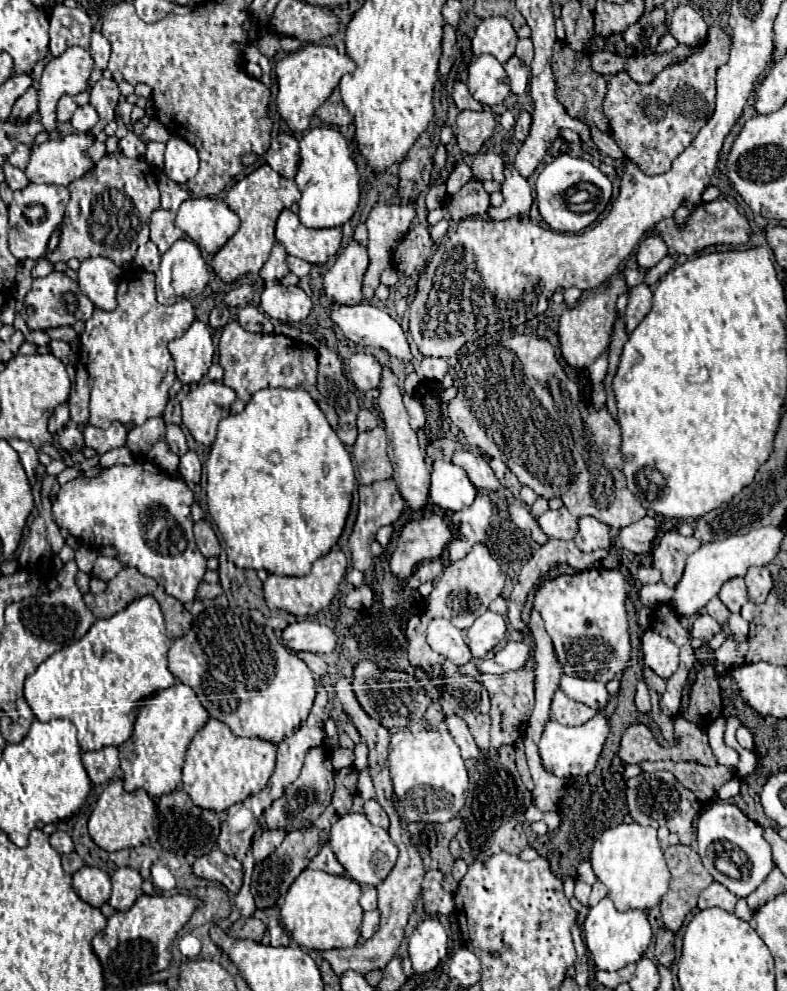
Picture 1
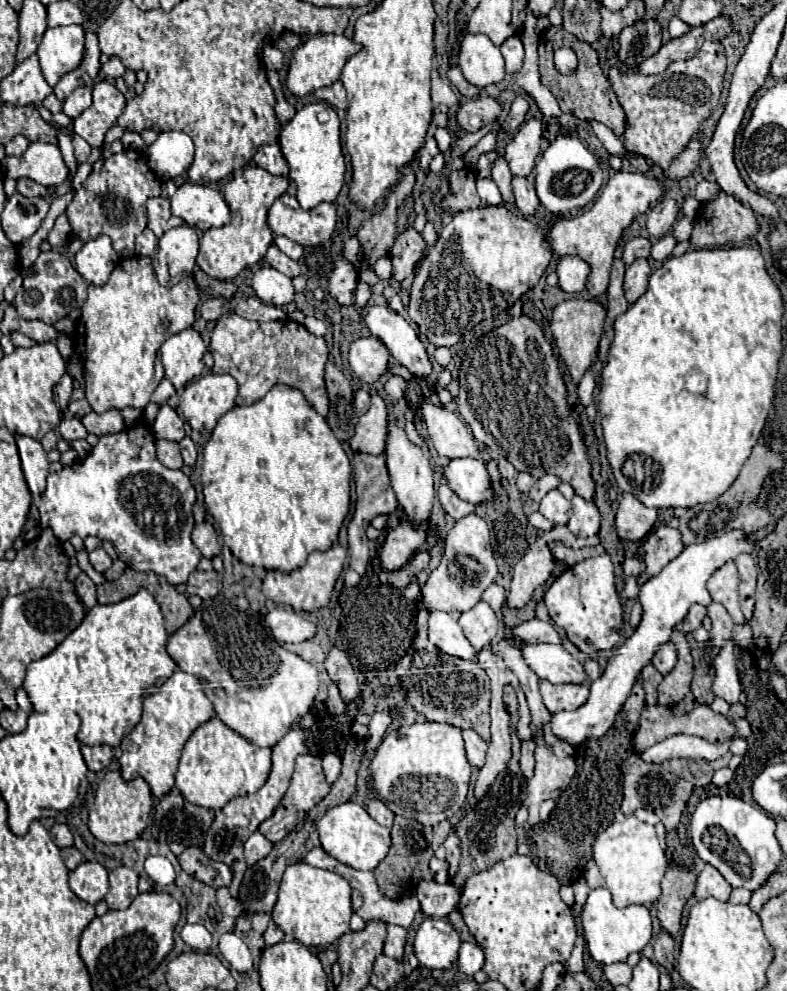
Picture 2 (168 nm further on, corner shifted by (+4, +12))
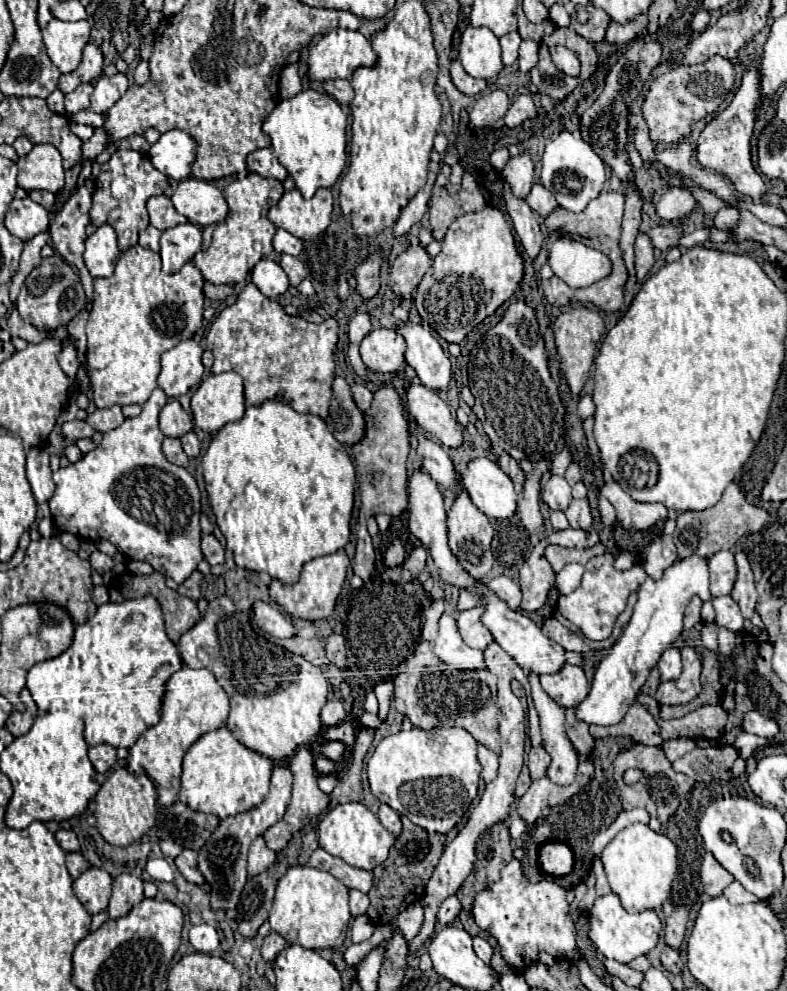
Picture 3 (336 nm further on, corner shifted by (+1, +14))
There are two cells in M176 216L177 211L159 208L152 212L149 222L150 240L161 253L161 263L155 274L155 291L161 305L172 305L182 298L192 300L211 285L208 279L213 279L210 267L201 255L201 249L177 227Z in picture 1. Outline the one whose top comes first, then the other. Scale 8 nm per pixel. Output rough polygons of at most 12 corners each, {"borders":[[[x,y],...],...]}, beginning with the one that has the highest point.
{"borders":[[[164,208],[152,212],[150,240],[161,254],[187,238],[177,227],[177,211]],[[190,238],[161,254],[158,303],[194,299],[211,285],[210,267]]]}

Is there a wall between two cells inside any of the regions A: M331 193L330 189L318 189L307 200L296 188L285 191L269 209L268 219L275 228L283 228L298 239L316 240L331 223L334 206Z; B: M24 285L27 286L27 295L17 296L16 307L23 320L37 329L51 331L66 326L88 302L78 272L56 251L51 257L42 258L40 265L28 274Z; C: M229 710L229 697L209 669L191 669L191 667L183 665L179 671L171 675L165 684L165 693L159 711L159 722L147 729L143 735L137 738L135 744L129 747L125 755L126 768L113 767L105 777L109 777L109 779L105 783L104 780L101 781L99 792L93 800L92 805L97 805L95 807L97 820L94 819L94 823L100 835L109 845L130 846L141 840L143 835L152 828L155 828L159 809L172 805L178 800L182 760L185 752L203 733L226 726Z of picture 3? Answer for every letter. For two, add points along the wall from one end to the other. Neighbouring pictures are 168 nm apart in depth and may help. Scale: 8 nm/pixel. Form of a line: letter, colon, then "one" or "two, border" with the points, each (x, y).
A: one
B: one
C: two, border (126, 767), (130, 772), (143, 773), (154, 784), (157, 795), (156, 801), (159, 808)

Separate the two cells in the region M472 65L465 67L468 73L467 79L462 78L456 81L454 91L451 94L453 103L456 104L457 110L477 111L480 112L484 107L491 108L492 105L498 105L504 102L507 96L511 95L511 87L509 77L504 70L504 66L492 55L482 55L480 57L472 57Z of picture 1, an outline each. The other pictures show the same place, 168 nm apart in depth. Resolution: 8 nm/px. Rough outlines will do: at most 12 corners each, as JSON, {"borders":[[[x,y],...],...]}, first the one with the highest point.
{"borders":[[[492,55],[472,57],[465,80],[491,108],[511,95],[504,66]],[[461,78],[453,86],[451,97],[457,110],[477,112],[482,106],[472,97]]]}

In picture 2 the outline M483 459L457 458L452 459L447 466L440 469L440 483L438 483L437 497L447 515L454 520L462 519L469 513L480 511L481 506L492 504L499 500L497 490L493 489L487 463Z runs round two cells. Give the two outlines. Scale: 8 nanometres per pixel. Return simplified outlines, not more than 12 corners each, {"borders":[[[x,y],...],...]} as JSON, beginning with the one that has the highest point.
{"borders":[[[452,459],[439,471],[460,500],[499,500],[487,463]],[[442,476],[436,494],[454,520],[478,512],[481,505],[460,500]]]}

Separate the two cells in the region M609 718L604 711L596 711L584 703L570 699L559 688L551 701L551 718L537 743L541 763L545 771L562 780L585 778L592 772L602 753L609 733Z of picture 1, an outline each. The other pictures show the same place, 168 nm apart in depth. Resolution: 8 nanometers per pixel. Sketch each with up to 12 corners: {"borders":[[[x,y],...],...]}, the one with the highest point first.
{"borders":[[[559,688],[551,718],[561,725],[582,726],[597,711],[570,699]],[[604,711],[582,726],[548,718],[537,743],[562,780],[592,772],[609,733]]]}

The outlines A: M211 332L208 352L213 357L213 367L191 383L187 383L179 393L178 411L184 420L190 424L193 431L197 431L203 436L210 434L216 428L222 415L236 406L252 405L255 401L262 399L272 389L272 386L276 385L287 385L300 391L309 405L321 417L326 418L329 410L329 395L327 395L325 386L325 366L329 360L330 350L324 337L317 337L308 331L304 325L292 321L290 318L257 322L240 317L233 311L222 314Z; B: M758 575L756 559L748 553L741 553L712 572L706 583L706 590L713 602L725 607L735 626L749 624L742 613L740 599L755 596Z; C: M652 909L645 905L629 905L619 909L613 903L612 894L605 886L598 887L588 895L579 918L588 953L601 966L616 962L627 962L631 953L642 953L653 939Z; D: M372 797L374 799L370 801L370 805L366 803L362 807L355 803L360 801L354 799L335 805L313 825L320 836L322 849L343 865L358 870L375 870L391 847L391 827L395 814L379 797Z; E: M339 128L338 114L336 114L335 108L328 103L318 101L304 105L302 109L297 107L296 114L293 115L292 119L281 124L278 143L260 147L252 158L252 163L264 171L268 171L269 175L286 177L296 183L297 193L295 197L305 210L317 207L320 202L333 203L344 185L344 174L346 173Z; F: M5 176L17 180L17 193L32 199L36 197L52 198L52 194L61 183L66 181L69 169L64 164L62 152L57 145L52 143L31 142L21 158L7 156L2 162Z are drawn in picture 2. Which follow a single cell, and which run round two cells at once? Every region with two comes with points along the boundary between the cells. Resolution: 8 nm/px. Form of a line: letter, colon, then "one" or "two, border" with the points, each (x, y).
A: two, border (209, 370), (229, 374), (236, 381), (237, 394), (235, 403), (237, 405)
B: two, border (733, 560), (738, 573), (737, 591), (740, 598)
C: one
D: two, border (366, 805), (367, 812), (381, 825), (390, 829)
E: two, border (278, 142), (279, 149), (288, 168), (289, 177)
F: two, border (17, 180), (19, 178), (29, 178), (43, 184), (52, 193)

